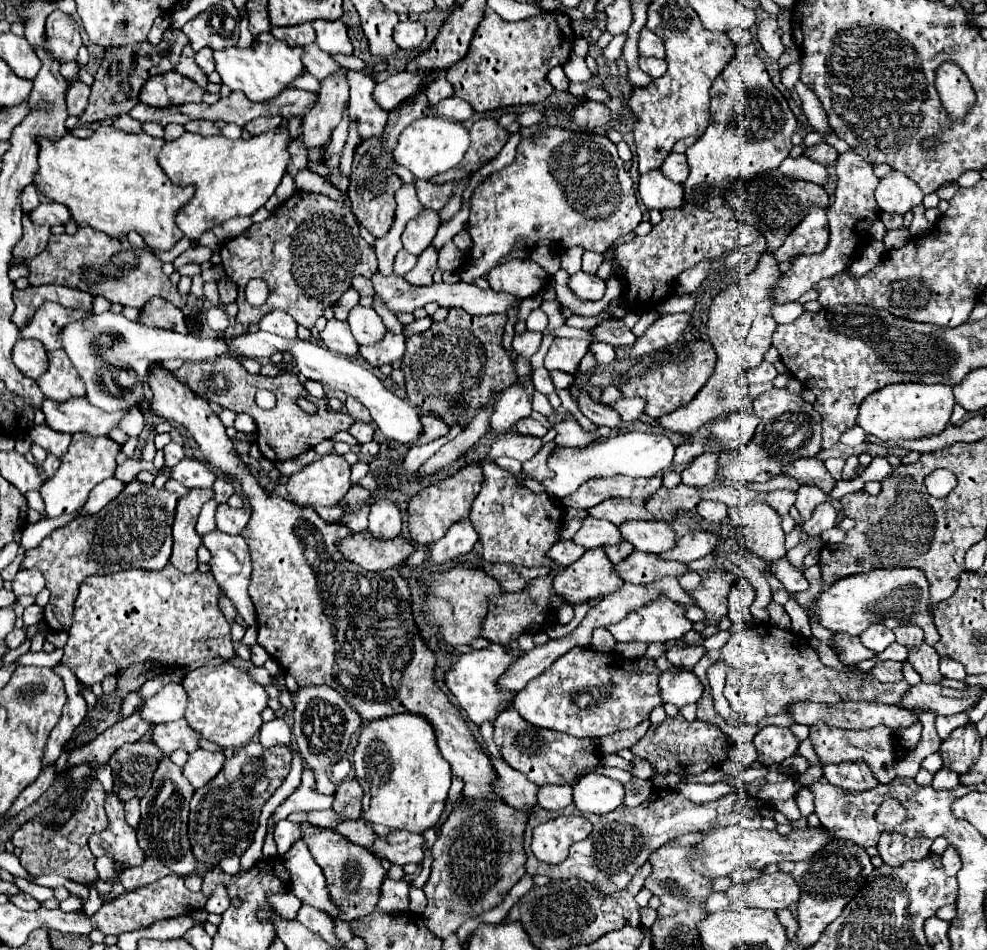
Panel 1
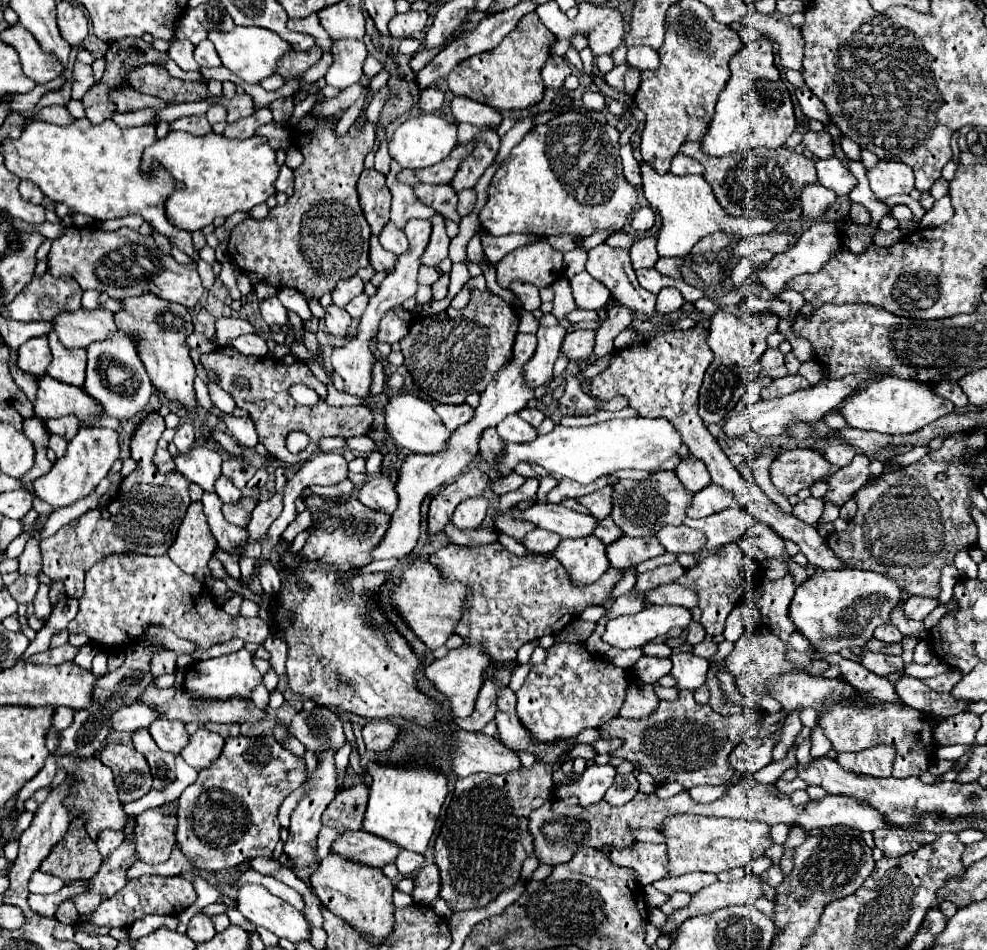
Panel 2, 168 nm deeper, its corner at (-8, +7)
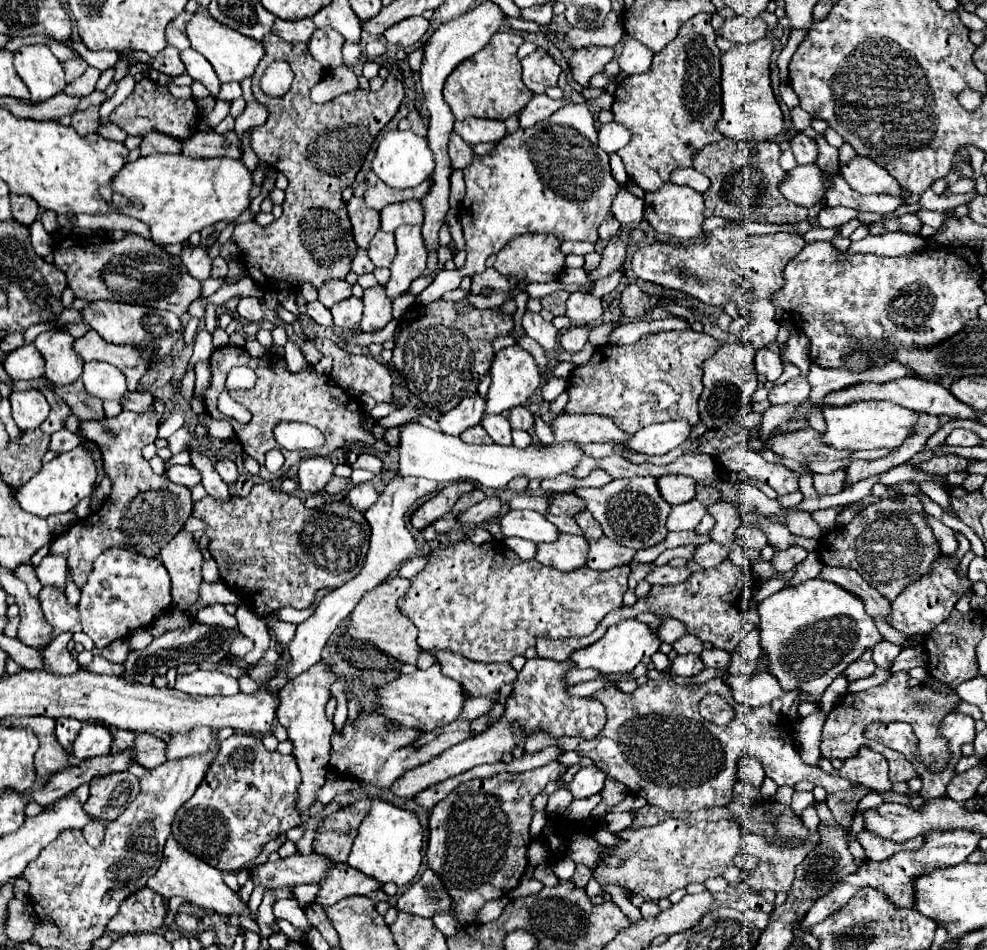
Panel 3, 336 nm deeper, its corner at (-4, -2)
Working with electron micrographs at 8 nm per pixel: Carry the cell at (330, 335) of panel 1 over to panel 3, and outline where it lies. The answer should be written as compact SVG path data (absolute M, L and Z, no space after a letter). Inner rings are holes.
M307 302L307 314L313 322L331 328L331 312L321 302Z

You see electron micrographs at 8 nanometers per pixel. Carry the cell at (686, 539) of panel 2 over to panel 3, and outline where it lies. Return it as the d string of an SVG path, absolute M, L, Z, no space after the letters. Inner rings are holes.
M713 542L697 546L695 556L693 556L695 564L699 564L701 568L717 566L717 564L725 562L727 558L729 558L729 552L725 552L725 548L721 548L721 544L713 544Z

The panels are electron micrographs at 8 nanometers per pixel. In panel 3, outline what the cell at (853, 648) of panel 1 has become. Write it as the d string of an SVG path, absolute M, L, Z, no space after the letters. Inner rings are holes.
M915 646L915 648L905 648L899 652L893 664L893 672L909 672L911 668L925 666L929 662L929 656L925 656L925 646Z

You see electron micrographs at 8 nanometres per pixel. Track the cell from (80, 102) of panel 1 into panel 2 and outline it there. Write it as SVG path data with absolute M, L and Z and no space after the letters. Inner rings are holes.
M75 61L73 73L71 73L71 87L73 87L71 97L81 99L93 83L95 83L95 77L91 73L91 65L83 65L83 63Z

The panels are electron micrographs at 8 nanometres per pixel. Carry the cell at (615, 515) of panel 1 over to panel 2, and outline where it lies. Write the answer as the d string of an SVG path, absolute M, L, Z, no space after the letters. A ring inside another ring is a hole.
M605 487L601 491L585 495L585 497L579 499L579 503L585 505L591 511L591 515L595 515L597 519L609 517L611 507L613 507L613 487Z

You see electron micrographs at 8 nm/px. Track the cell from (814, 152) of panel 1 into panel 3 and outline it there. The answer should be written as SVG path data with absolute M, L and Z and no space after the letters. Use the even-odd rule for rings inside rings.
M795 134L791 140L791 152L797 160L797 164L815 164L817 158L817 144L815 140L807 138L805 134Z

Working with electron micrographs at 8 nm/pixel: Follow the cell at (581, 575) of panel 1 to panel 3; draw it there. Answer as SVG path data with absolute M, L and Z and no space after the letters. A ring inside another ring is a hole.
M561 534L555 542L549 544L537 544L537 556L535 560L557 568L561 572L571 572L575 568L585 566L589 544L583 536L577 534Z

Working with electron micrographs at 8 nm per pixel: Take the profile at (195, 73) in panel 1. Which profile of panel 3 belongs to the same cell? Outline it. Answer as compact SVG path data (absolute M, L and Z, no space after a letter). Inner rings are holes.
M165 46L153 60L151 60L151 66L167 76L179 76L185 72L185 66L179 58L179 50L173 48L173 46Z

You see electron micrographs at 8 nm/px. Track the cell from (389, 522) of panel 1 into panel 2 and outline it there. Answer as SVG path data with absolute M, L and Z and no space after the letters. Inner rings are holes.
M371 477L361 489L357 499L381 513L393 515L393 511L397 509L397 491L395 487L389 483L387 477Z

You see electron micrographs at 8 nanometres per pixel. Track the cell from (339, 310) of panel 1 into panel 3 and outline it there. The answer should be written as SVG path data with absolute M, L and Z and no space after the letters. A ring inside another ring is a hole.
M325 280L325 284L317 292L319 292L319 302L325 308L331 308L333 304L351 296L351 284L345 280Z

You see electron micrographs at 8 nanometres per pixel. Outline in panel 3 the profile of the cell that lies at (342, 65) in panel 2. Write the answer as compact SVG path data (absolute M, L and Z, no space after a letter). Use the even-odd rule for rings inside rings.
M317 28L309 40L311 56L321 62L327 70L335 70L343 64L341 56L343 36L333 28Z

